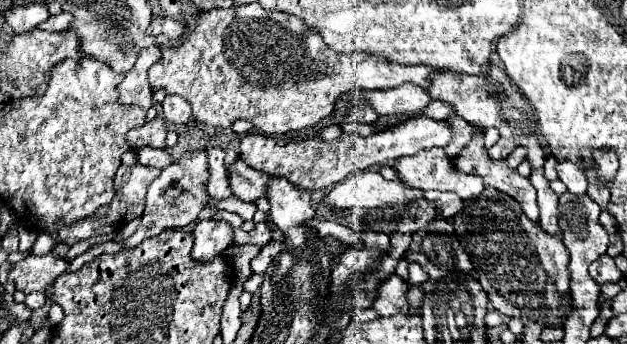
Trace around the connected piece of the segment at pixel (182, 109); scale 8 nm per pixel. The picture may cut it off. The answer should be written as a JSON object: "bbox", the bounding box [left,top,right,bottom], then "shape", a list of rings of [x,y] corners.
{"bbox":[163,95,191,123],"shape":[[[167,95],[163,101],[163,115],[171,123],[185,123],[191,117],[191,107],[177,95]]]}

